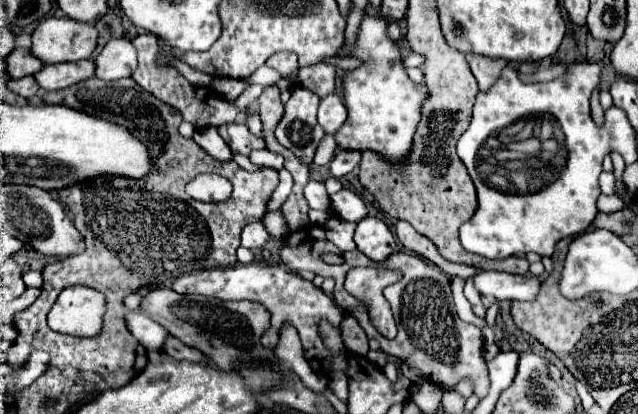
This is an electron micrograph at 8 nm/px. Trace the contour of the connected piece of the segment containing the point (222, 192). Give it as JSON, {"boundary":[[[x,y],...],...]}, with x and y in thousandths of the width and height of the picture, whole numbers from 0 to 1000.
{"boundary":[[[312,423],[293,447],[293,466],[312,486],[350,486],[362,471],[362,442],[343,423]]]}

